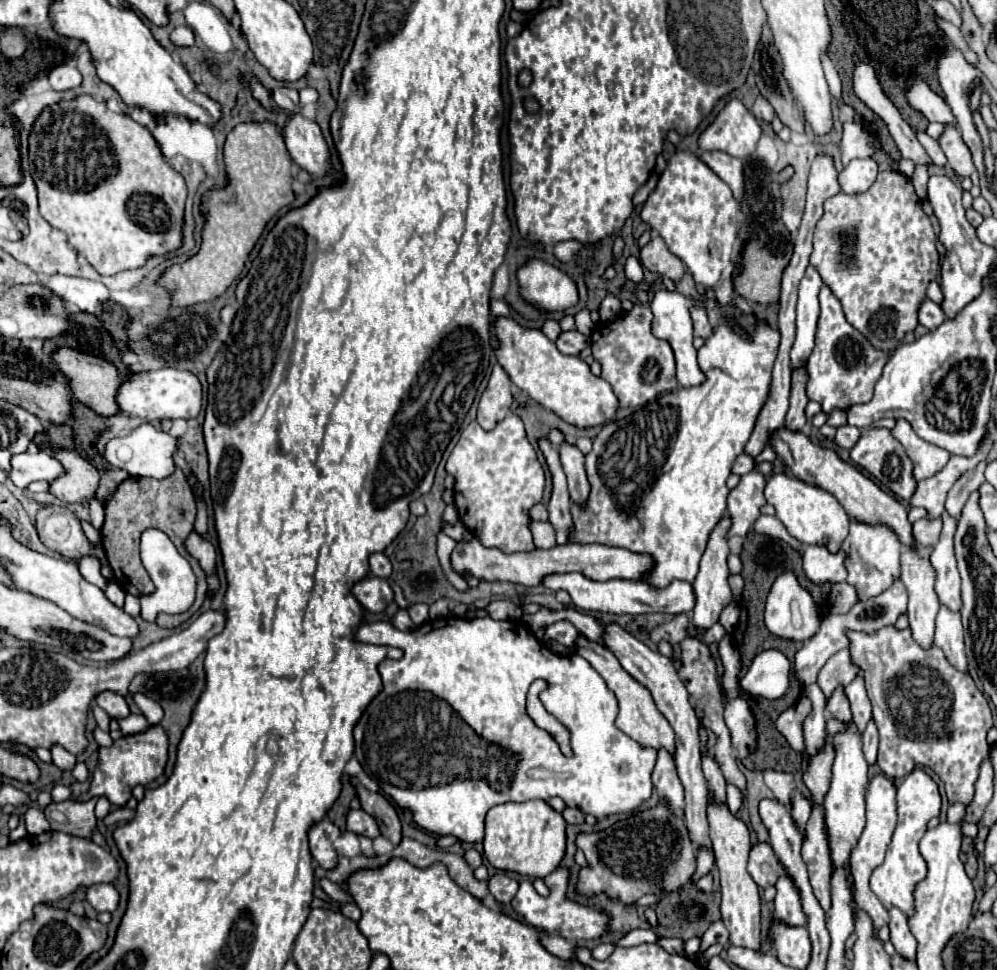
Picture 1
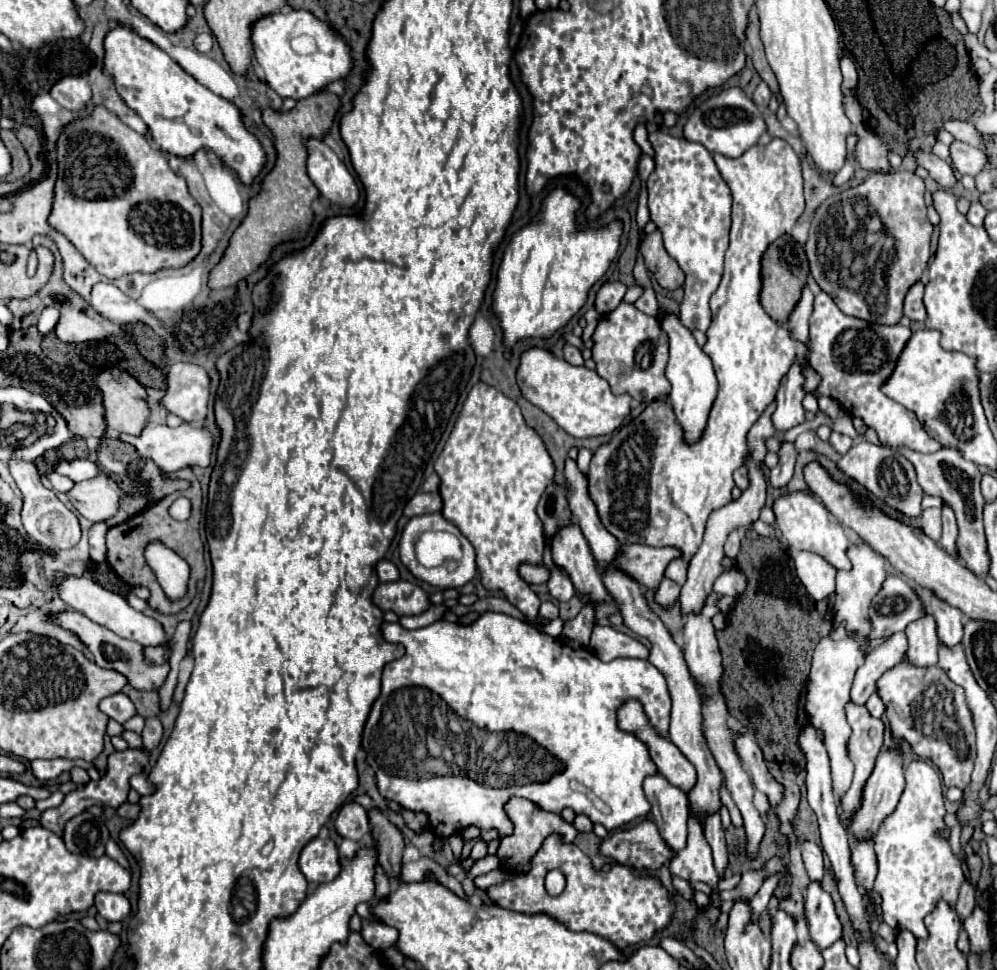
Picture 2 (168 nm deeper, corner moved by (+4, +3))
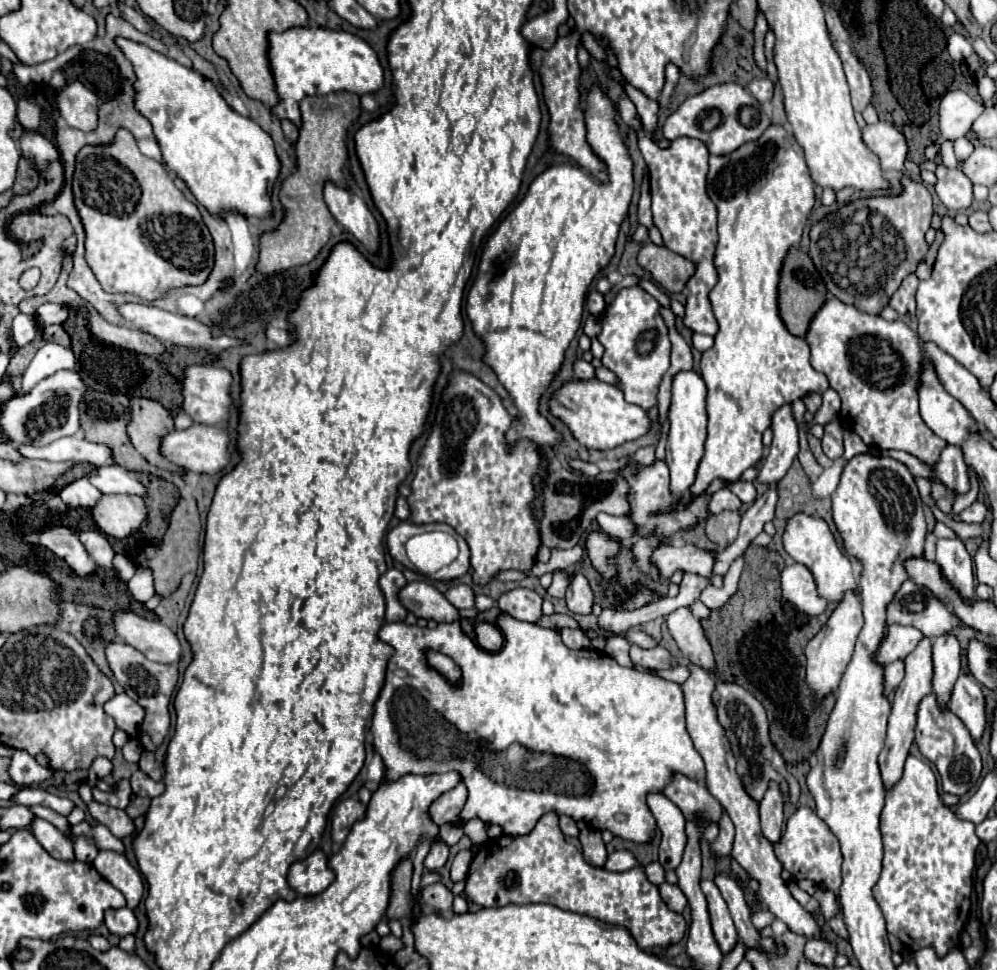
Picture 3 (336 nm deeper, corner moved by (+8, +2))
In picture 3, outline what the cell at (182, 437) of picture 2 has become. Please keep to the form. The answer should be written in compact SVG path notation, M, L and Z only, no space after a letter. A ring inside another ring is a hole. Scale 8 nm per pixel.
M192 425L188 429L174 429L172 433L162 437L160 453L164 459L172 461L174 465L186 471L214 475L220 469L224 469L228 463L228 435L222 427L212 427L212 425Z

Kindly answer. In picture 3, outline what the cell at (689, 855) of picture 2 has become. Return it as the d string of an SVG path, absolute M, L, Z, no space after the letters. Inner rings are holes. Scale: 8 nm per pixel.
M702 879L700 887L702 887L702 893L708 899L708 913L710 913L714 937L716 937L722 953L728 953L736 945L738 933L736 933L736 927L734 927L732 917L728 913L726 901L722 899L722 895L720 895L720 891L718 891L718 887L716 887L714 881Z

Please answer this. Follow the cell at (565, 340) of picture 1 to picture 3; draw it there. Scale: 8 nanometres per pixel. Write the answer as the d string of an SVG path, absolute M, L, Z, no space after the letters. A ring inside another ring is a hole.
M576 359L574 361L574 377L576 379L590 379L590 377L594 377L594 367L584 359Z

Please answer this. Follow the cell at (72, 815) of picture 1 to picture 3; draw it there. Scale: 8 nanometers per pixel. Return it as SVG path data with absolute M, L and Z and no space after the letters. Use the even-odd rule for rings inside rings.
M76 837L74 839L74 855L78 861L86 861L92 863L94 857L98 855L98 845L96 841L92 841L92 837Z

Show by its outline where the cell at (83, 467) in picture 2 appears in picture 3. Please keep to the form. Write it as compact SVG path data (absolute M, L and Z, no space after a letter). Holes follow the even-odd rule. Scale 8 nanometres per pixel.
M120 465L96 467L86 479L102 493L128 493L128 495L142 495L142 497L146 495L144 485L130 471L120 469Z

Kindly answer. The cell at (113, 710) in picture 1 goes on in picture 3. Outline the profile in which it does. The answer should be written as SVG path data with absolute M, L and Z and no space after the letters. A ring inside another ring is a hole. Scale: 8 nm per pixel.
M126 693L114 695L110 701L106 701L104 713L108 713L116 721L116 727L126 731L128 735L136 735L144 719L144 709L136 701L132 701Z

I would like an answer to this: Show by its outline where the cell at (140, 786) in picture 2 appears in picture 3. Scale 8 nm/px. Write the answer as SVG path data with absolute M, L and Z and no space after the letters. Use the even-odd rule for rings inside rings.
M140 769L132 775L130 783L132 783L134 795L140 795L140 797L156 797L156 795L160 795L160 793L164 791L162 781L152 781L152 779L150 779L144 771L140 771Z

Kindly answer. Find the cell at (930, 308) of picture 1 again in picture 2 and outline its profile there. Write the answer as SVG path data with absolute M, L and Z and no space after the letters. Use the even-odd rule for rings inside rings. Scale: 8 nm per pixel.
M918 280L916 284L910 286L904 298L904 316L908 316L910 320L926 320L922 296L924 296L924 284Z

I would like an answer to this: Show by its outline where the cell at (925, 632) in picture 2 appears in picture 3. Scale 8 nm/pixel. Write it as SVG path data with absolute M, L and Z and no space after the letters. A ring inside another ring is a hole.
M922 637L920 645L916 645L916 649L904 659L904 665L906 665L906 675L894 693L892 713L890 713L890 721L888 721L888 737L886 737L884 749L880 751L880 757L878 757L884 789L892 789L892 785L896 785L896 781L900 781L900 777L902 777L904 761L906 761L908 749L914 741L918 701L932 691L932 643L928 637Z

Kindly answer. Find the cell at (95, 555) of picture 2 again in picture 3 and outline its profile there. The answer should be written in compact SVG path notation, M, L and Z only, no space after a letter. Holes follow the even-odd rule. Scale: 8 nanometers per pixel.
M90 529L90 531L82 531L80 533L80 541L82 545L86 547L88 555L92 557L92 561L102 567L102 569L112 569L112 557L114 557L114 549L112 545L108 543L106 535L96 531L96 529Z

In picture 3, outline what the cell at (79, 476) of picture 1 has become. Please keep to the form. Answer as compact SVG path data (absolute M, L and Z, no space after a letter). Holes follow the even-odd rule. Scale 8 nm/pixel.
M104 493L92 507L92 519L102 533L124 539L146 523L146 501L136 495L108 495Z

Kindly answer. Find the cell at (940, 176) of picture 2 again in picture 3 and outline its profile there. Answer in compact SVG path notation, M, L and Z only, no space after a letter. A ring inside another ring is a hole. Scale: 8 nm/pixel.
M944 165L936 167L936 193L940 201L954 211L966 209L972 205L972 183L960 169L948 169Z

